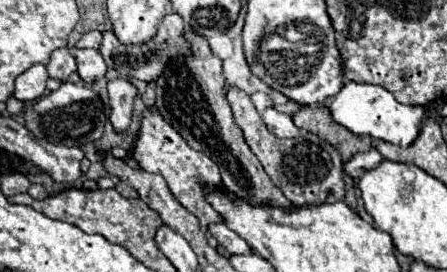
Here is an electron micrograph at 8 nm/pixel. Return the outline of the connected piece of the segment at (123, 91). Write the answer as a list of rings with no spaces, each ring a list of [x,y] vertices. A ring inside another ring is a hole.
[[[111,80],[107,84],[109,98],[111,98],[111,122],[117,132],[127,130],[131,122],[131,110],[133,110],[133,98],[137,94],[135,86],[127,80]]]

